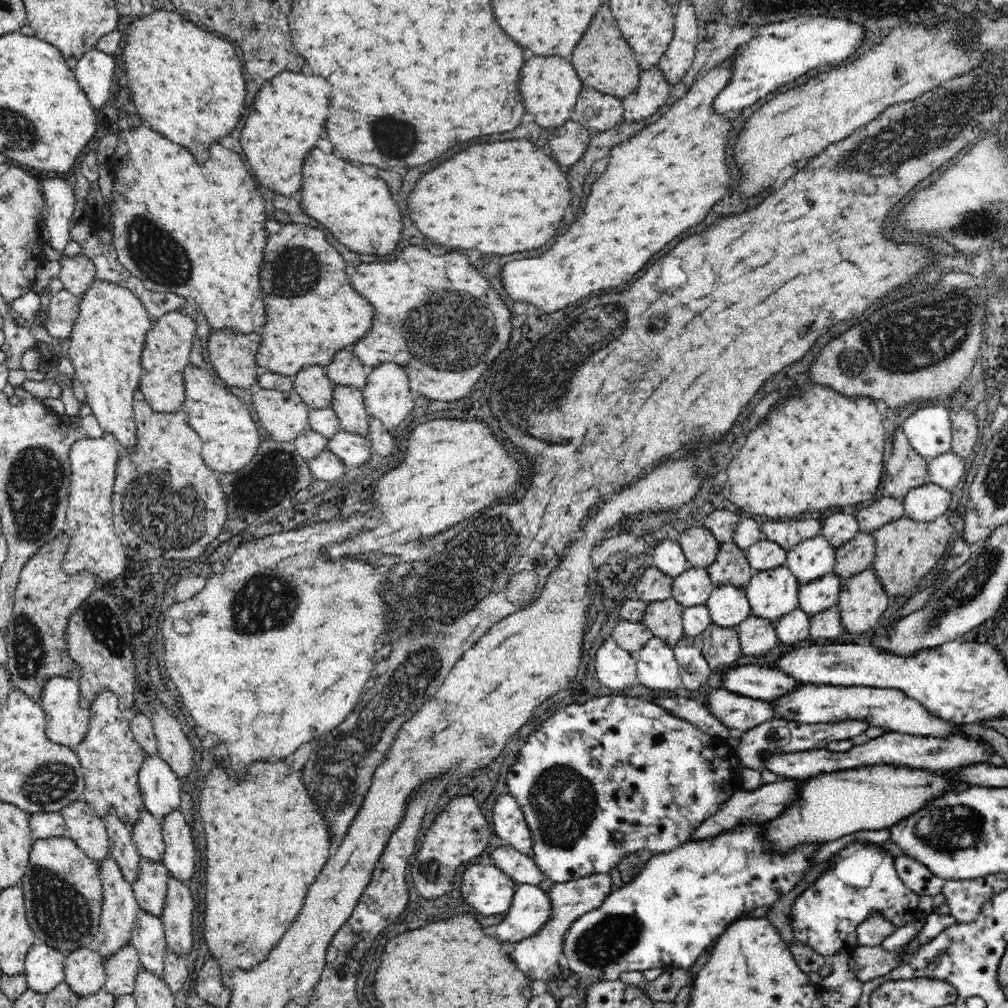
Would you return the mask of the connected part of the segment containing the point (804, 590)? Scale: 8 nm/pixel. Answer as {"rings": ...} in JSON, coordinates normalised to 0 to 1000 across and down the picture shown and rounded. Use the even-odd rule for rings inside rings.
{"rings":[[[823,567],[815,573],[794,580],[792,583],[793,602],[804,612],[825,603],[832,596],[835,576],[828,567]]]}

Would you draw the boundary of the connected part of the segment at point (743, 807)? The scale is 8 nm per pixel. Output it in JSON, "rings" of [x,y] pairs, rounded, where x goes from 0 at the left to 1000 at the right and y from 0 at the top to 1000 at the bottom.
{"rings":[[[784,772],[757,778],[750,784],[730,786],[728,790],[724,791],[722,796],[718,796],[718,800],[712,806],[702,810],[690,823],[687,823],[685,835],[708,831],[708,829],[727,822],[734,816],[759,816],[762,813],[766,813],[767,811],[774,810],[774,806],[778,806],[778,802],[782,802],[782,796],[790,790],[790,786],[794,786],[794,775]]]}

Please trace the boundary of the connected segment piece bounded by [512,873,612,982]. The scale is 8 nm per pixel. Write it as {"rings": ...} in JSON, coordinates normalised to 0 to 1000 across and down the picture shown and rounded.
{"rings":[[[605,866],[584,868],[562,876],[549,876],[544,881],[544,893],[548,896],[549,909],[545,911],[544,916],[540,917],[540,921],[536,921],[536,925],[530,925],[528,929],[521,930],[522,933],[518,933],[512,938],[512,942],[508,944],[508,950],[514,956],[514,960],[524,970],[528,970],[528,974],[532,974],[532,972],[544,974],[544,970],[552,970],[548,966],[554,966],[556,956],[559,954],[558,933],[561,932],[563,921],[573,910],[593,901],[604,885],[607,885]]]}

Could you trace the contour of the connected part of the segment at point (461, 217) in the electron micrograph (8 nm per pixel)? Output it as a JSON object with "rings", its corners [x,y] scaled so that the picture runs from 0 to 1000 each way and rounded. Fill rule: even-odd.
{"rings":[[[502,139],[466,145],[429,171],[423,171],[407,192],[405,208],[413,226],[431,242],[476,248],[480,252],[512,252],[540,244],[552,232],[565,198],[565,181],[550,157],[524,139]]]}

